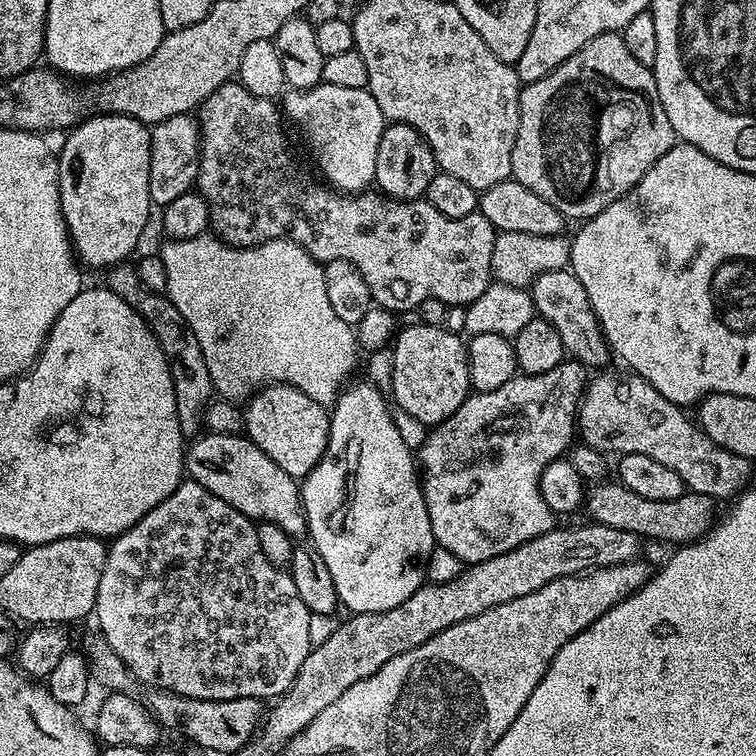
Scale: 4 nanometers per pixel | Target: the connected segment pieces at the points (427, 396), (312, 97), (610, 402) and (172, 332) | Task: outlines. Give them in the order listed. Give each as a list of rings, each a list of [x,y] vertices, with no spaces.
[[[436,324],[401,327],[391,345],[392,396],[395,407],[418,418],[426,426],[437,426],[454,415],[470,395],[468,349],[448,328]]]
[[[323,82],[312,88],[291,89],[283,95],[282,110],[287,119],[298,124],[306,134],[318,166],[325,176],[323,179],[331,187],[344,194],[358,194],[375,181],[378,145],[384,133],[386,121],[378,107],[378,102],[374,101],[367,89],[344,89],[342,86],[330,86]]]
[[[604,370],[593,375],[587,381],[583,396],[580,398],[578,436],[585,445],[605,454],[613,452],[613,457],[616,458],[630,454],[646,454],[646,458],[654,458],[654,462],[662,462],[662,466],[674,470],[674,474],[678,474],[678,478],[682,478],[687,491],[709,496],[714,502],[728,499],[731,501],[753,483],[753,461],[742,458],[738,454],[730,454],[730,450],[718,446],[718,442],[711,440],[699,428],[693,417],[691,420],[684,413],[687,411],[681,405],[662,398],[662,394],[658,394],[658,390],[654,390],[654,386],[650,386],[650,382],[646,382],[641,376],[637,376],[631,371],[608,371]]]
[[[131,263],[116,264],[107,269],[106,287],[118,298],[122,298],[150,326],[166,362],[170,366],[170,378],[174,382],[174,398],[178,410],[178,426],[185,438],[201,435],[204,428],[204,412],[214,399],[214,389],[210,382],[210,370],[206,370],[206,358],[202,358],[202,346],[198,346],[198,338],[194,338],[194,330],[186,326],[186,318],[178,314],[178,306],[168,300],[167,295],[152,292],[142,286],[142,278],[138,278],[135,267]]]

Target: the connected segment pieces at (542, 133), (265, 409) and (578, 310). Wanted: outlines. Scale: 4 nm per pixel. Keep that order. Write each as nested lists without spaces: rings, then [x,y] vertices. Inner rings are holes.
[[[620,32],[598,34],[582,50],[570,54],[562,66],[550,70],[546,78],[521,87],[520,125],[514,142],[511,179],[550,202],[569,221],[583,222],[628,193],[677,140],[674,126],[670,126],[670,118],[662,110],[656,75],[651,68],[642,66],[630,54]]]
[[[269,384],[243,405],[242,415],[248,439],[270,458],[270,462],[278,462],[286,474],[303,478],[318,466],[330,434],[330,412],[325,405],[314,402],[310,394],[302,394],[302,390],[289,384]]]
[[[554,270],[542,274],[532,283],[530,293],[539,319],[550,322],[554,330],[558,330],[558,338],[562,338],[564,351],[573,361],[581,362],[588,370],[600,370],[607,365],[604,363],[610,357],[610,349],[604,340],[598,318],[590,306],[586,286],[578,282],[571,270]]]

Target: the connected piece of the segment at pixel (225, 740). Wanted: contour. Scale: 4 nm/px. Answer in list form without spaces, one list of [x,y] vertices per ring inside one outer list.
[[[152,690],[149,693],[149,696],[146,696],[146,703],[156,716],[156,721],[167,731],[169,728],[172,732],[181,732],[188,742],[209,753],[233,754],[238,749],[246,747],[256,736],[266,715],[265,701],[255,700],[255,698],[207,700],[206,698],[186,698],[182,694],[163,690]]]

